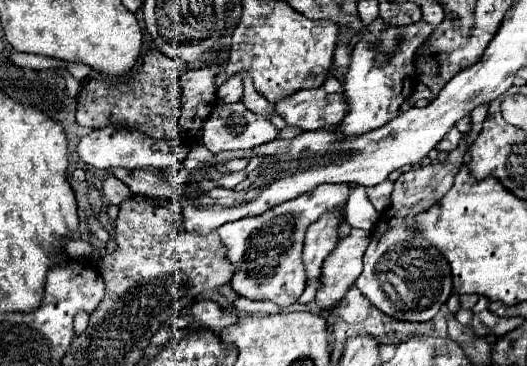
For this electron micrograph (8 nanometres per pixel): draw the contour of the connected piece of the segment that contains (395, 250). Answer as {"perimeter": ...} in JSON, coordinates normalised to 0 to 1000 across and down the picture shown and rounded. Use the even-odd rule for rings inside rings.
{"perimeter":[[[882,393],[860,410],[841,448],[816,448],[793,464],[765,470],[750,492],[742,563],[723,585],[715,617],[704,634],[704,661],[689,699],[689,749],[674,765],[674,781],[708,836],[753,874],[818,874],[860,798],[848,710],[825,678],[818,678],[799,639],[791,639],[784,590],[848,530],[860,503],[860,481],[879,443],[879,426]]]}

